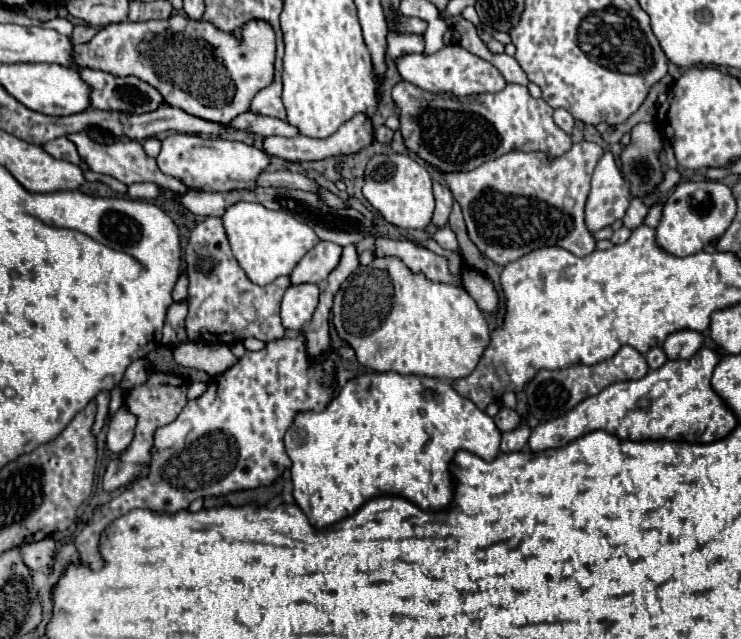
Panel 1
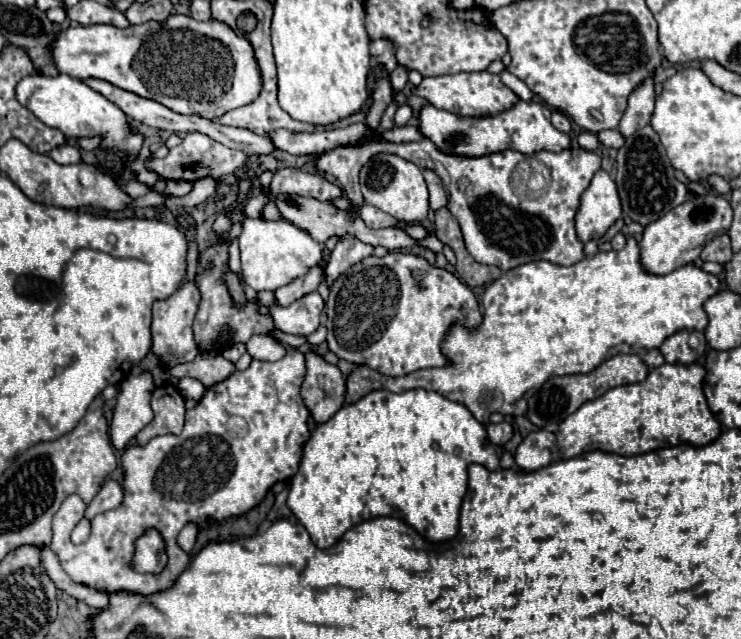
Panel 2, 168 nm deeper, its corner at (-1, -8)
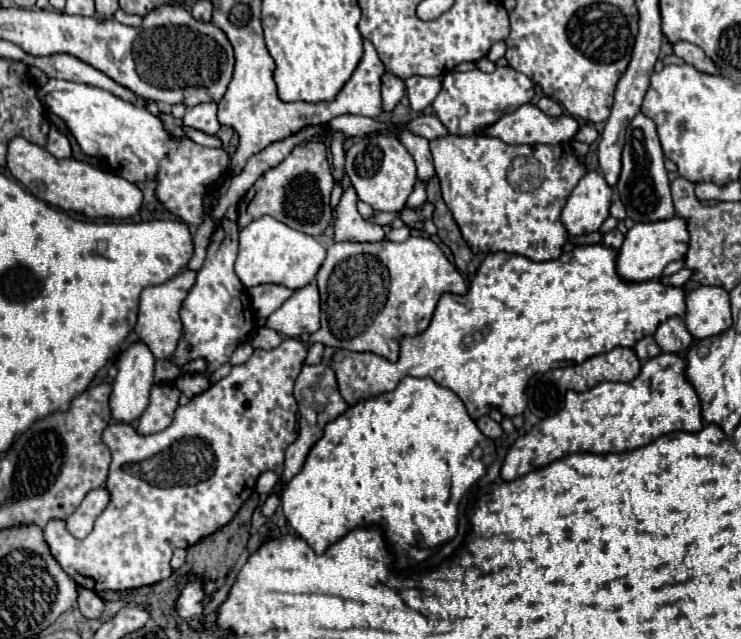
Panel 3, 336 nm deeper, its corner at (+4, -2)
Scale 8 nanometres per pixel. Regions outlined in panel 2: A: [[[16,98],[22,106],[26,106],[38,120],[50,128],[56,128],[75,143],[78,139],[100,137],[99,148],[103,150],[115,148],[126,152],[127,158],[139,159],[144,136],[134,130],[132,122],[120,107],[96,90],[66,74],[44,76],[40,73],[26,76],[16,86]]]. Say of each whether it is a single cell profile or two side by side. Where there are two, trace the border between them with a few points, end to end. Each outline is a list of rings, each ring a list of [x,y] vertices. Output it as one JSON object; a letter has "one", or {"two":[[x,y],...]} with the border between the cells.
{"A":"one"}

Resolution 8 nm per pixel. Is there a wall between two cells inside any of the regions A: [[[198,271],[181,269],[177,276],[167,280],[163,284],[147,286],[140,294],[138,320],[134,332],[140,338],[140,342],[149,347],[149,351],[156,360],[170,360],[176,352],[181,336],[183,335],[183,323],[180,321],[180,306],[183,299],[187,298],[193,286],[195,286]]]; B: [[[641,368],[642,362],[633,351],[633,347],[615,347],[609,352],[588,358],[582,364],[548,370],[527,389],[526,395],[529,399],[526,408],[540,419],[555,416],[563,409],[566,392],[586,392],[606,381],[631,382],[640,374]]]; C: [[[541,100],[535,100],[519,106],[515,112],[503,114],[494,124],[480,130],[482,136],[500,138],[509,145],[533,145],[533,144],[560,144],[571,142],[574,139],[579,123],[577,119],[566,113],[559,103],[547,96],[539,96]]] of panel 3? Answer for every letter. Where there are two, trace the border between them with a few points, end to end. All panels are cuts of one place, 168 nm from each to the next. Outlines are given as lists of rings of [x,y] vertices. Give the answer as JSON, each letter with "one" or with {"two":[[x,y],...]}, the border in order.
{"A":"one","B":"one","C":{"two":[[535,101],[535,104],[548,115],[557,116],[565,112]]}}

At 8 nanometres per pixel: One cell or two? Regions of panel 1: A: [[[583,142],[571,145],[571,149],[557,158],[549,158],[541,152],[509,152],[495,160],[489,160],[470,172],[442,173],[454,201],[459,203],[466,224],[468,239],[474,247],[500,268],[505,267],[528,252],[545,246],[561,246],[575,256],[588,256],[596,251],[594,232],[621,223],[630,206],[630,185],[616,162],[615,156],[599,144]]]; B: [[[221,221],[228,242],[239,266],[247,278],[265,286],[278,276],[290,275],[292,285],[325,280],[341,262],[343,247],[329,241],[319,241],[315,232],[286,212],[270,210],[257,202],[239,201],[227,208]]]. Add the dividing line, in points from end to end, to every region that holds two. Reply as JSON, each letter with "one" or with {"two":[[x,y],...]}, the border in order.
{"A":{"two":[[606,149],[593,169],[589,182],[589,191],[583,208],[585,225],[593,233]]},"B":{"two":[[319,242],[300,259],[290,274]]}}

